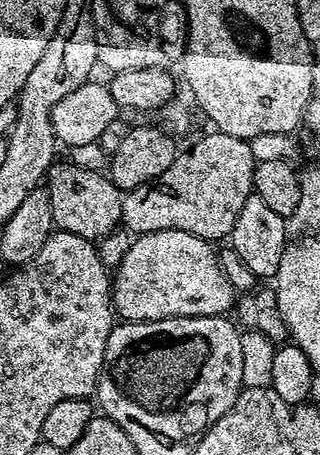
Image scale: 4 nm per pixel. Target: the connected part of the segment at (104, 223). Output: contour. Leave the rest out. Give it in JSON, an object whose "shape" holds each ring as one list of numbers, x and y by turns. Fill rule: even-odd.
{"shape":[[71,163,60,164,53,164,46,178,55,228,82,235,82,239,93,243,121,228,124,193,114,184,111,176,104,174,103,177,103,172,86,171,86,167]]}

